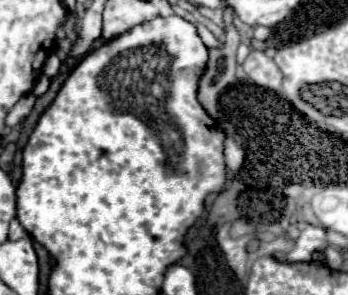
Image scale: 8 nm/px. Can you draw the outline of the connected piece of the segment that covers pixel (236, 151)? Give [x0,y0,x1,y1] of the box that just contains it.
[225,137,245,171]

